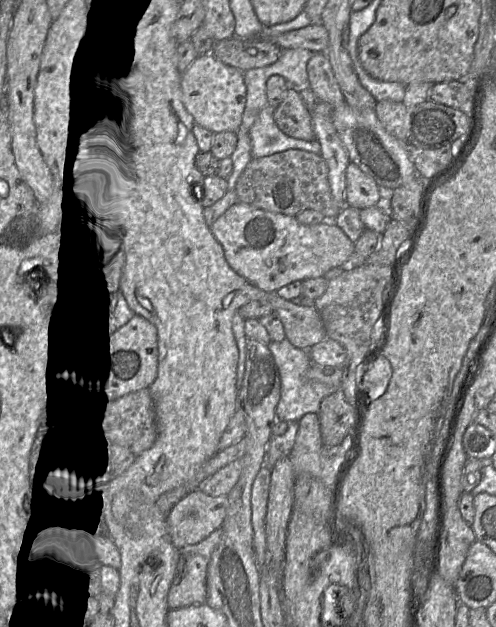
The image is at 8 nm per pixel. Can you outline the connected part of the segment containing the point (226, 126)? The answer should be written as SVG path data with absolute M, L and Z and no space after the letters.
M212 53L197 55L181 73L181 101L193 116L194 123L213 133L236 132L243 119L247 101L247 88L244 73L238 68L225 64Z

